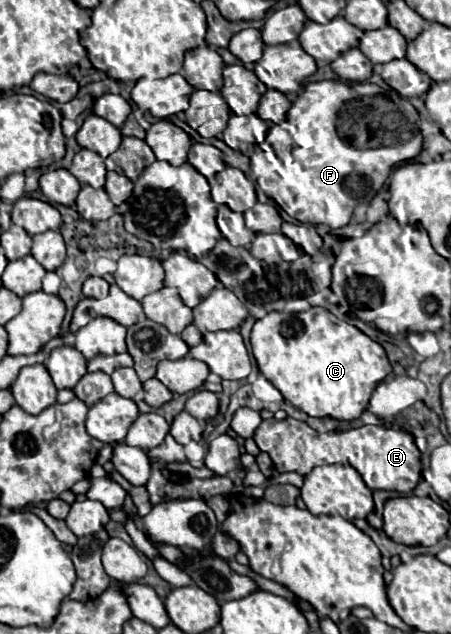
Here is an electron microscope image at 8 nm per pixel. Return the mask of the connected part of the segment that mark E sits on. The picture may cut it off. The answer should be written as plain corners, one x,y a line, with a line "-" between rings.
286,417
282,421
262,421
254,433
254,441
260,451
266,451
270,455
278,473
294,471
300,475
308,475
318,465
348,463
362,475
364,483
370,489
386,489
398,493
412,493
422,477
420,451
414,443
414,437
402,429
396,431
382,425
362,425
348,431
316,433
304,421

